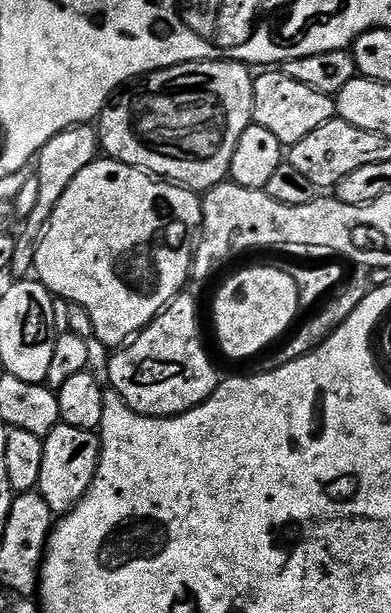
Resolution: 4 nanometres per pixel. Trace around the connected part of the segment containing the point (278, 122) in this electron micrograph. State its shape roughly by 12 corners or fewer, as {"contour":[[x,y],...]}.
{"contour":[[283,71],[253,78],[253,124],[282,147],[336,117],[330,94]]}

